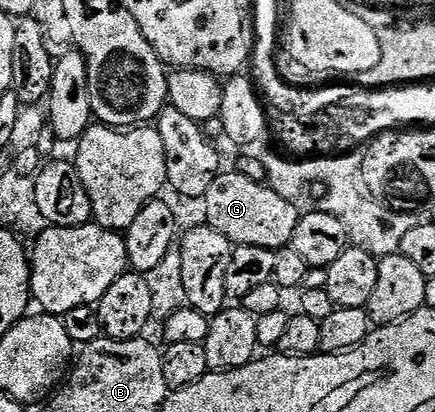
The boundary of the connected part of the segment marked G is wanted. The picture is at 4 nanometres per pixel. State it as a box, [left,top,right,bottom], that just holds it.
[204,171,299,251]

